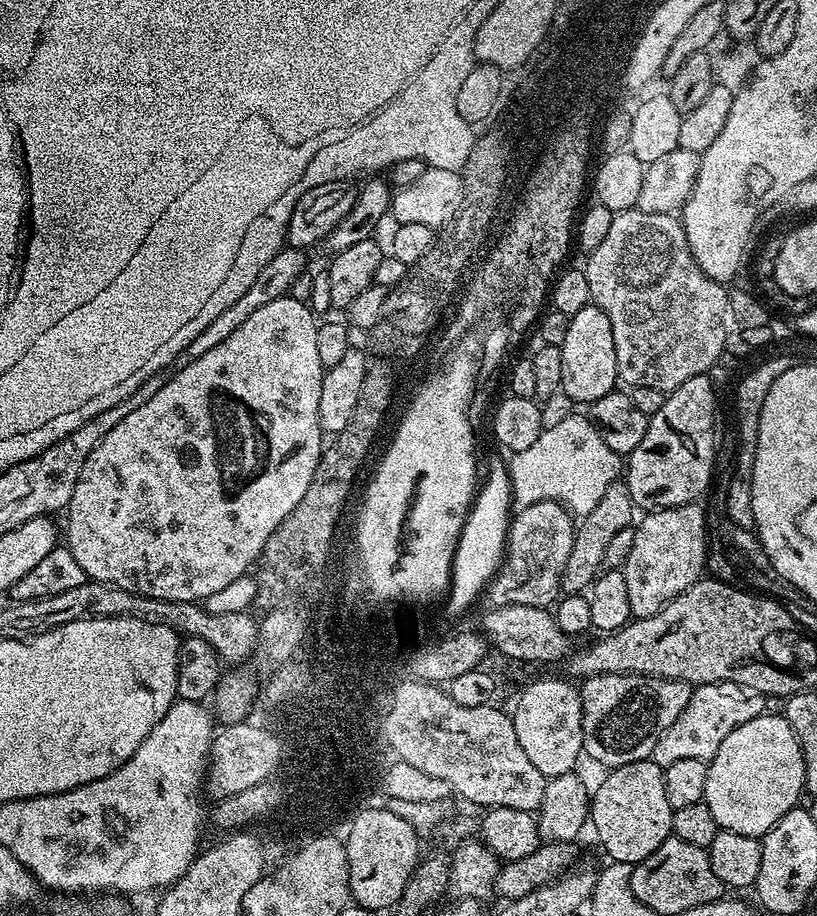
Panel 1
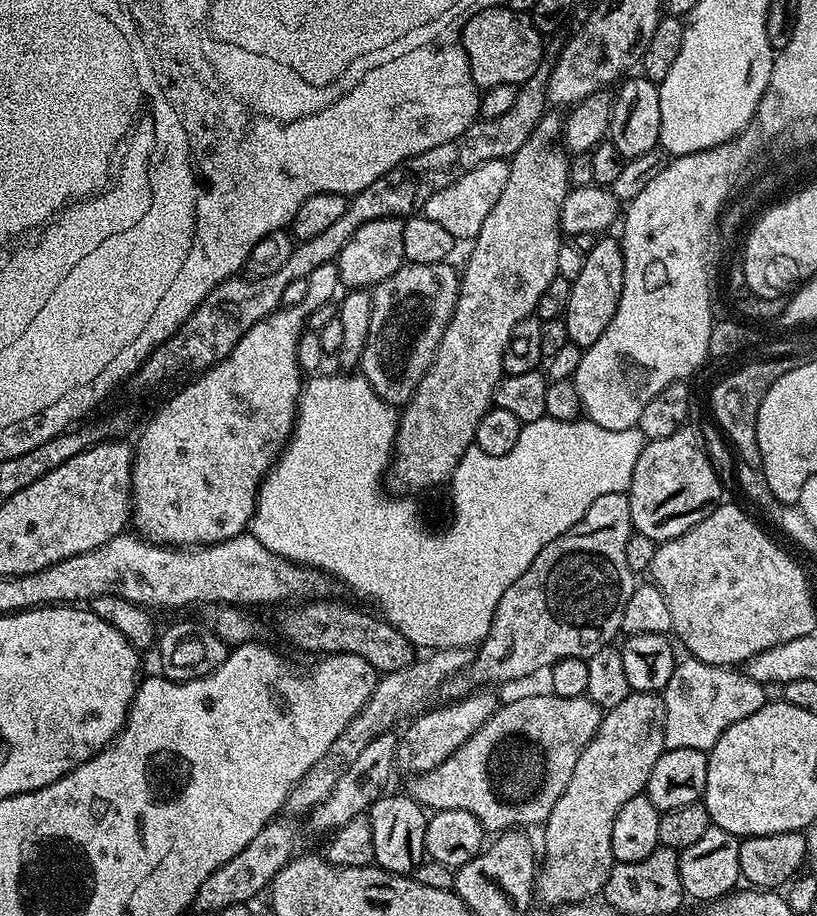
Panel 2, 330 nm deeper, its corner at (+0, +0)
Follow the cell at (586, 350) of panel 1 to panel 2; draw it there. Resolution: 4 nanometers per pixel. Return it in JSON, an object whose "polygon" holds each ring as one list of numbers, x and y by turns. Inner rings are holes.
{"polygon":[[606,238,597,239,597,244,594,245,592,249,587,249,584,261,582,262,582,270,578,270,578,274,571,277,572,289,570,290,570,306,566,306,562,317,566,330,568,331,569,341,578,345,582,350,589,348,594,342,598,342,598,338,602,338,606,326,610,326,610,318,614,318,614,310,618,310,618,298,622,298,624,249,619,239,602,239]]}

